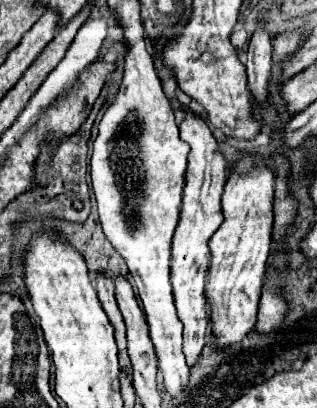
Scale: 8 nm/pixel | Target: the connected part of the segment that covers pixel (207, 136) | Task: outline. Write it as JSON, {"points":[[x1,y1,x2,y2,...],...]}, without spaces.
{"points":[[190,106,178,108,182,112,180,122,180,138,190,144,188,154,188,170,186,170,186,186,182,198,182,212,180,222,174,232,172,240,172,262,170,262,170,280,176,300,178,318,184,324,184,356,190,368,196,366,196,360,208,340,208,316,206,316,206,300,204,300,204,284,206,284,206,270,210,264,210,250,208,240,222,224,222,188,226,182,226,160,218,152,218,142,208,126,208,122,194,112]]}

